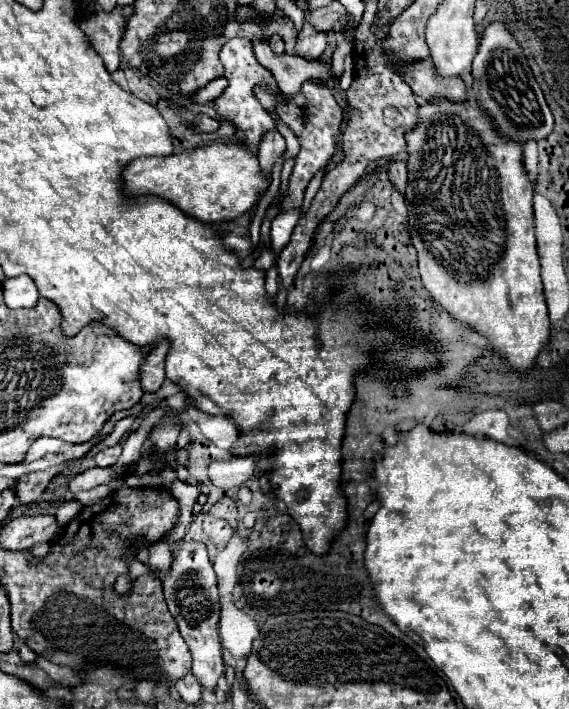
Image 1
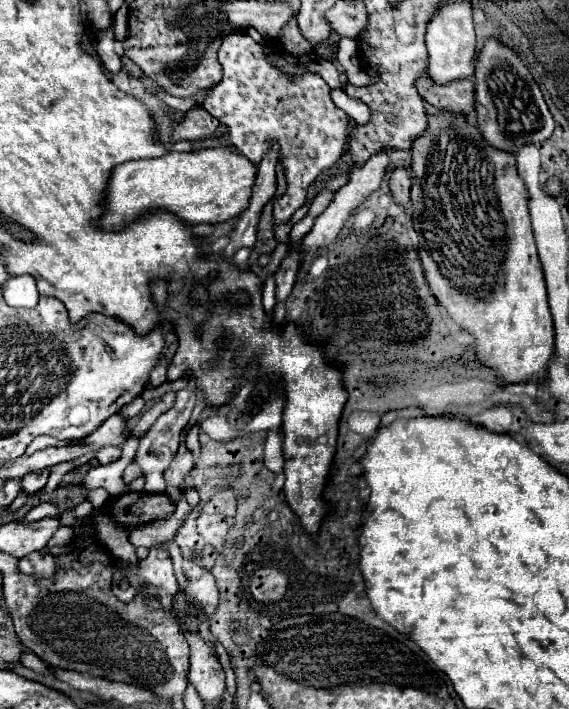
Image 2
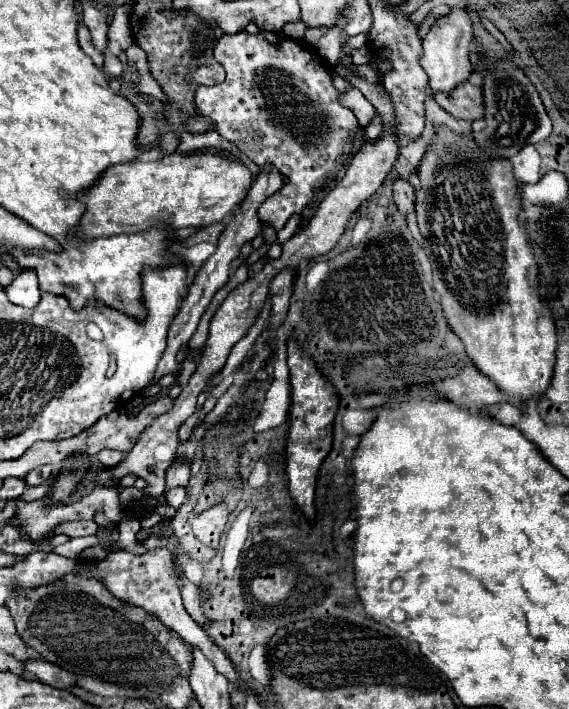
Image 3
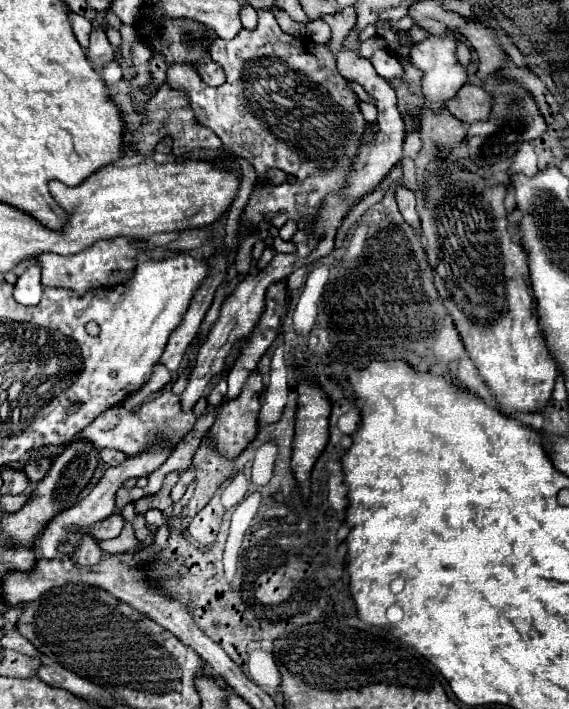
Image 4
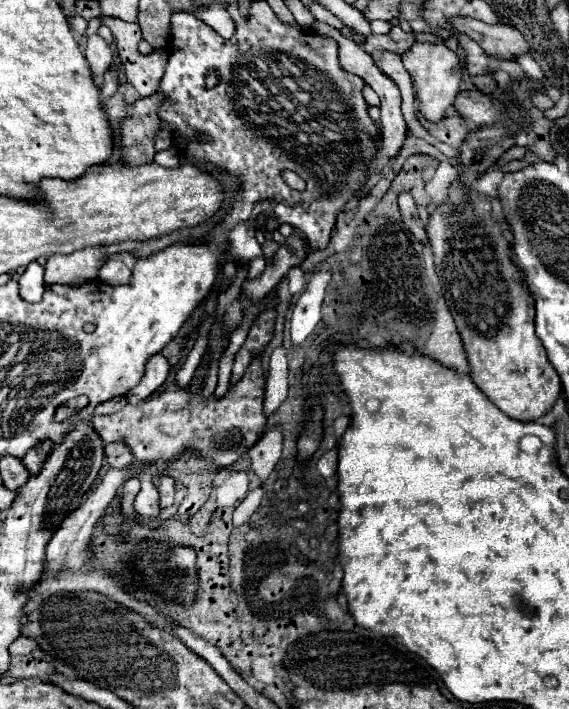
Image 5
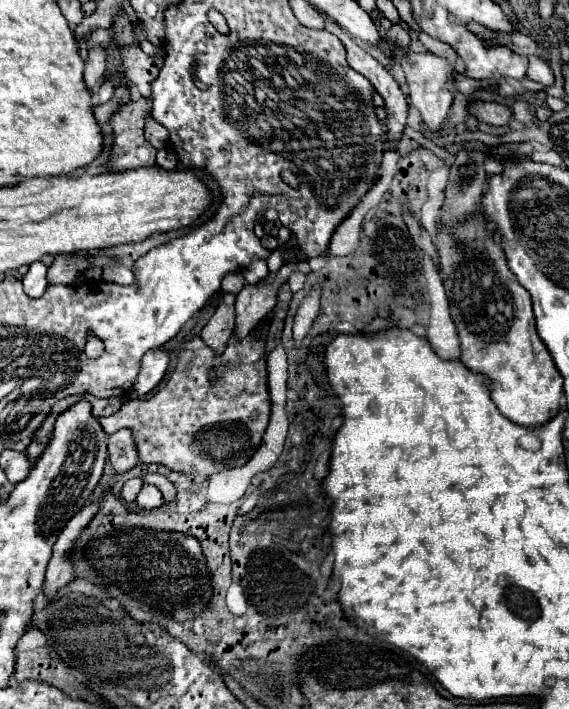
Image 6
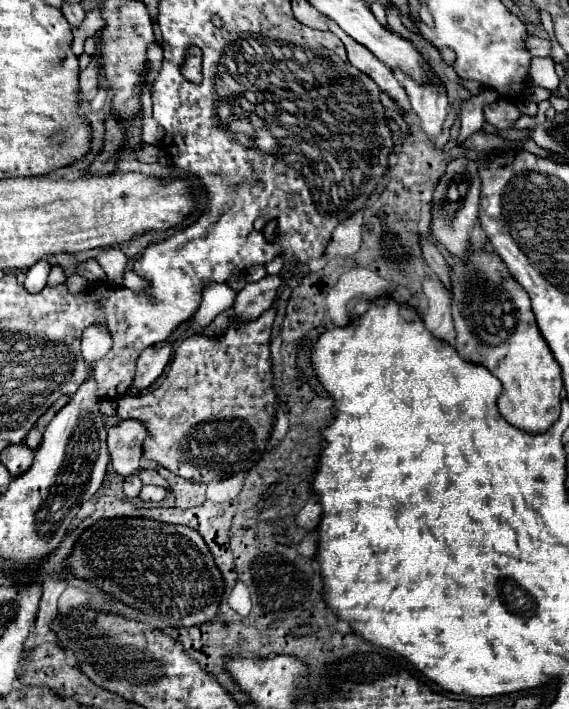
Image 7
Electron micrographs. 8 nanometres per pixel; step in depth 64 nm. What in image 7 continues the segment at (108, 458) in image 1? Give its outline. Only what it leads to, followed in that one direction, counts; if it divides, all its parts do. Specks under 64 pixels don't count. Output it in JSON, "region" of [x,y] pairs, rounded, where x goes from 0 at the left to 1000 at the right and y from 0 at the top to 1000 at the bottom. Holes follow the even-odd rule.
{"region":[[[211,592],[211,598],[190,604],[190,635],[211,671],[228,671],[246,660],[257,618],[260,604],[246,592]]]}

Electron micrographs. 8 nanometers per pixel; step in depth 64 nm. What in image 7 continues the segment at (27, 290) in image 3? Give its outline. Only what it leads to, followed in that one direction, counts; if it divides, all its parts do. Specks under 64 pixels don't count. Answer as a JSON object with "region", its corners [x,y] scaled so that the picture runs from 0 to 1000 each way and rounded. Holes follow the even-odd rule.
{"region":[[[67,367],[60,375],[53,375],[49,384],[46,384],[46,398],[42,398],[46,409],[56,412],[56,415],[70,412],[81,403],[81,392],[88,386],[88,378],[91,375],[88,375],[84,367]]]}

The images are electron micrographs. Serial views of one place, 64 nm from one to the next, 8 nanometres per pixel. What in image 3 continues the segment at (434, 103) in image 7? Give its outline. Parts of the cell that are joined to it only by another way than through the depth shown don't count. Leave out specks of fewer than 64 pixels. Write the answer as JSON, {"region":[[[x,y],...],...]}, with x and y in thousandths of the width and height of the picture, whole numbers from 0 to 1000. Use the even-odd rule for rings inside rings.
{"region":[[[794,11],[784,25],[777,25],[770,34],[763,34],[752,45],[752,51],[742,56],[742,79],[738,93],[752,104],[752,130],[756,133],[791,133],[801,121],[808,121],[815,113],[830,104],[830,90],[822,82],[822,68],[830,59],[830,31],[815,11]]]}

